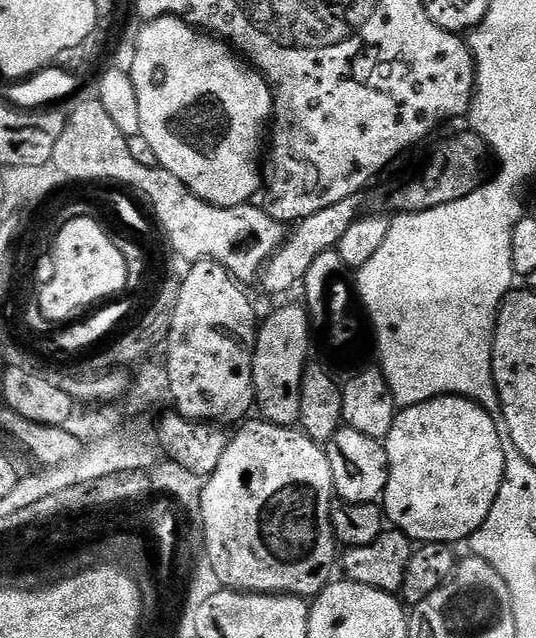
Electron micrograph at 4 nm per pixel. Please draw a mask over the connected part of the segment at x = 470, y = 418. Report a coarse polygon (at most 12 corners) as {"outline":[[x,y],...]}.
{"outline":[[453,395],[405,406],[384,513],[465,542],[506,476],[499,422]]}

